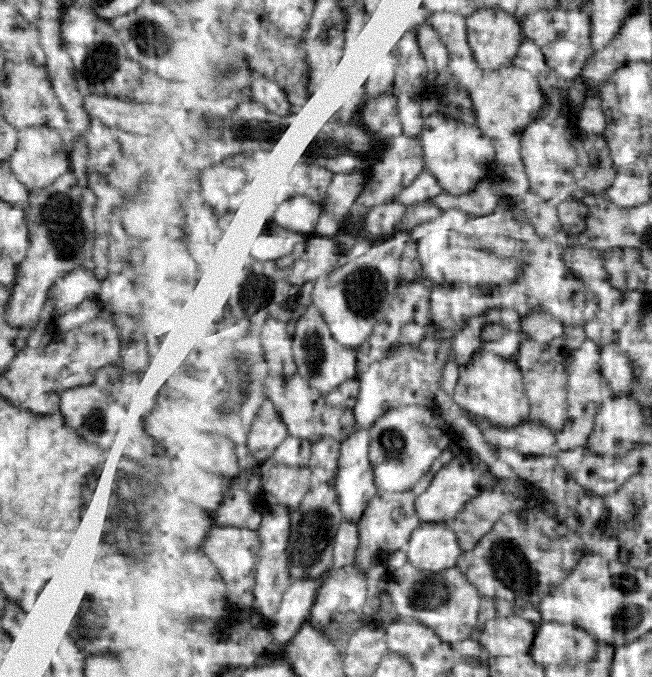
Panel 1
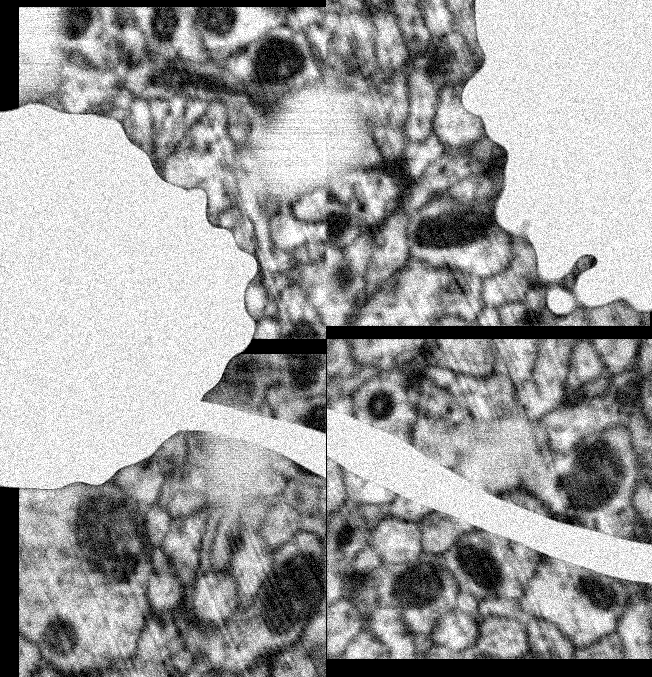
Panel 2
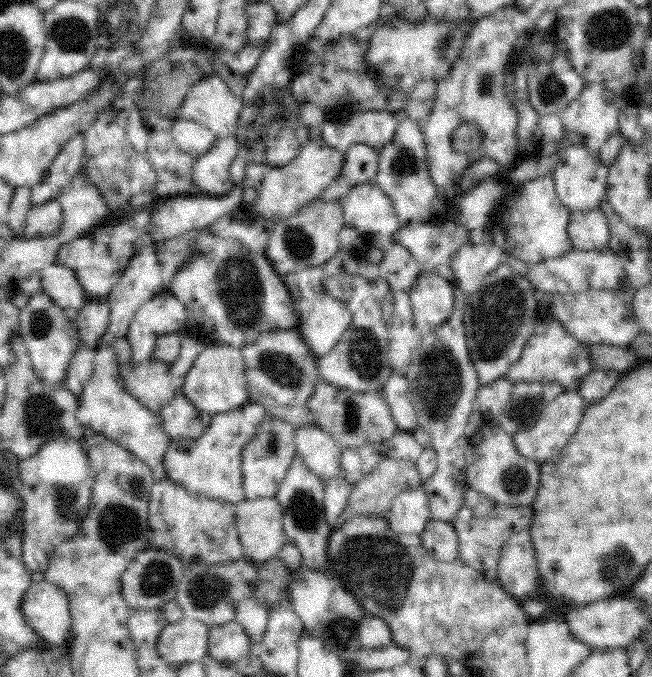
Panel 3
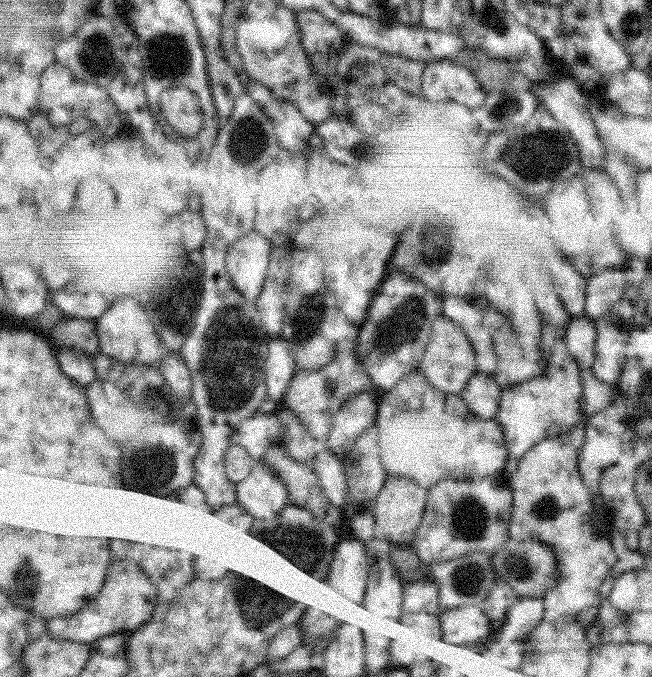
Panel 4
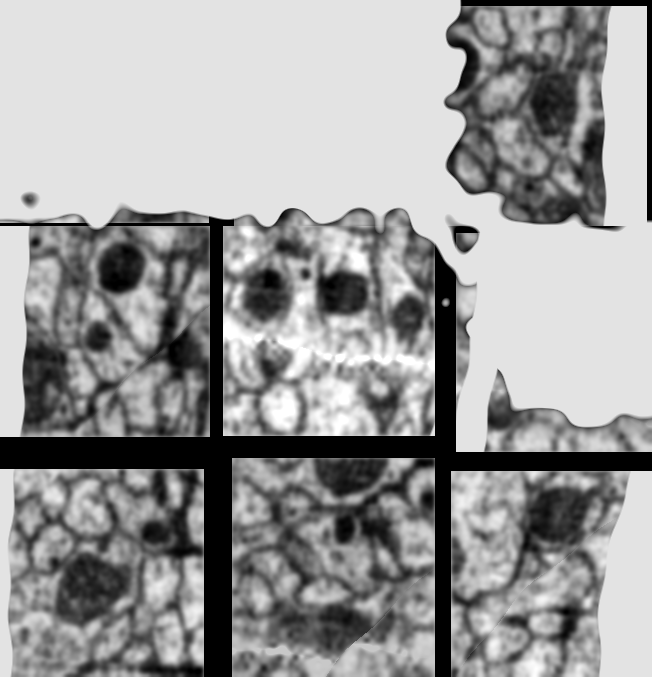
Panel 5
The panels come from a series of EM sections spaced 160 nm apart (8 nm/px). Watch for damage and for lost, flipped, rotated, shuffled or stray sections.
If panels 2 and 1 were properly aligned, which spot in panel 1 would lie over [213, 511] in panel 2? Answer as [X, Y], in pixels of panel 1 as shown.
[234, 468]

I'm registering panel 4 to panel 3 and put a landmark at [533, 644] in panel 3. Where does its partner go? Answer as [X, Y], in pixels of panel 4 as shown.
[116, 674]

